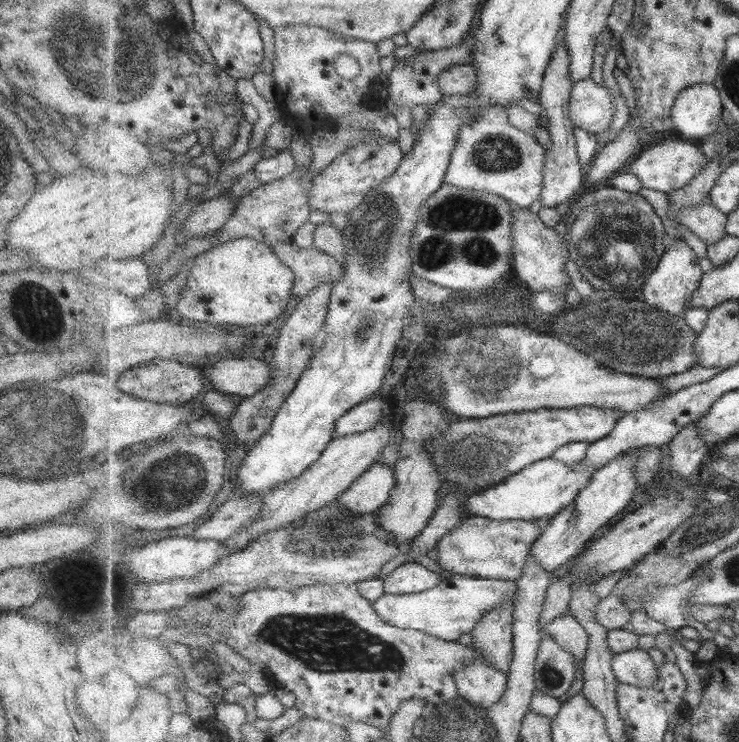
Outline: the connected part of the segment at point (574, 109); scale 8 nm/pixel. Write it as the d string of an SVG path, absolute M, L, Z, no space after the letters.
M588 78L574 83L570 98L570 115L577 127L601 134L611 128L615 116L613 95L607 87Z

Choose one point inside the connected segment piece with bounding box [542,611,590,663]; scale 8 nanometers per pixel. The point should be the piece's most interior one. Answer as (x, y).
(566, 629)

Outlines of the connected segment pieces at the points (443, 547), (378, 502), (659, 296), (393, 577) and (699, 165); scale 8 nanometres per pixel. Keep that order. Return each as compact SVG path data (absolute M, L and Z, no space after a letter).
M469 517L438 544L439 564L455 574L517 582L525 574L533 545L541 535L535 521Z
M377 463L346 490L337 504L353 514L373 514L385 507L397 486L396 472L387 464Z
M669 240L660 265L651 273L639 294L639 298L646 300L654 307L667 311L669 314L683 317L688 308L688 302L692 299L692 292L698 289L701 279L704 277L699 259L700 256L696 250L686 240Z
M405 562L385 579L386 594L417 594L440 585L442 575L425 568L418 562Z
M656 138L652 143L649 142L649 146L643 146L626 171L637 176L644 188L670 194L675 190L685 188L689 182L693 182L696 174L707 164L707 158L699 149L699 143L682 138L675 140Z

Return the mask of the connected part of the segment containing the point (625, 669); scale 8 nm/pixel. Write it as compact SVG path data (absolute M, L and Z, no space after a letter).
M639 648L616 654L613 669L620 683L651 688L658 681L657 664Z

